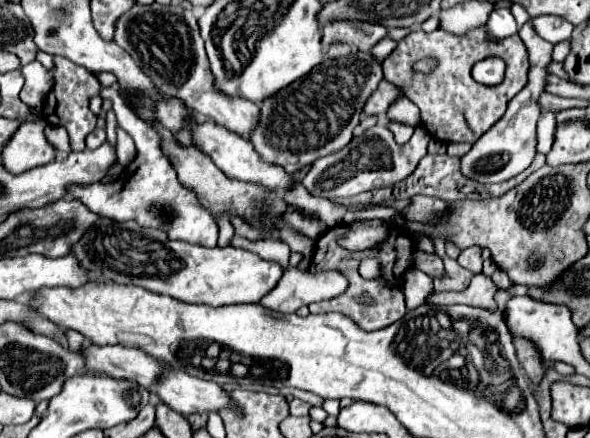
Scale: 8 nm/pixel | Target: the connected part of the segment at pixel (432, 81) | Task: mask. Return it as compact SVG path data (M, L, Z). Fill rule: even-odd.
M475 28L469 34L447 34L445 30L435 30L431 34L415 30L405 36L397 48L383 62L385 78L401 86L407 98L421 110L421 126L441 142L475 142L483 136L507 110L509 100L519 94L519 88L527 84L529 74L529 54L523 46L519 34L495 42L487 38L487 28ZM497 56L503 58L507 70L503 84L487 88L471 78L471 68L475 62ZM421 58L435 58L439 64L429 76L419 76L413 72L413 64Z

